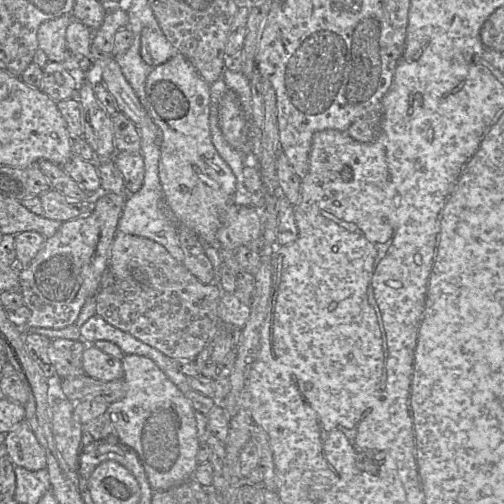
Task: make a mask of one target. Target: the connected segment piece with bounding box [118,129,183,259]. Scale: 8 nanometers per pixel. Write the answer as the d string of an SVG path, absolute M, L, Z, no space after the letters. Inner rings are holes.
M141 129L141 150L145 161L145 178L141 189L129 193L123 211L118 221L118 231L121 234L132 235L152 240L164 246L169 253L177 259L183 256L181 240L177 235L178 227L173 221L169 221L160 207L160 182L159 161L161 156L160 146L153 141L151 131Z

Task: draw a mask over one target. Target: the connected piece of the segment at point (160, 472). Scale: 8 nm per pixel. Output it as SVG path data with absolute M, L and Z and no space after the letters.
M126 354L121 360L127 393L123 399L110 403L106 411L114 429L113 435L137 451L154 491L166 490L189 480L199 464L197 455L200 449L196 415L190 401L151 359Z

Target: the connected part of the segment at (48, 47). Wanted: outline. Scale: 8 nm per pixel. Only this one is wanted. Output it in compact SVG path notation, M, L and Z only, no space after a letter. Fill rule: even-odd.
M70 13L40 25L37 32L38 46L49 62L63 62L67 59L66 29L71 21L77 20Z

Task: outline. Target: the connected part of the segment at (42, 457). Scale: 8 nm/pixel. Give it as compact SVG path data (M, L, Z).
M22 421L6 433L3 444L16 467L32 471L46 468L46 452L26 421Z

